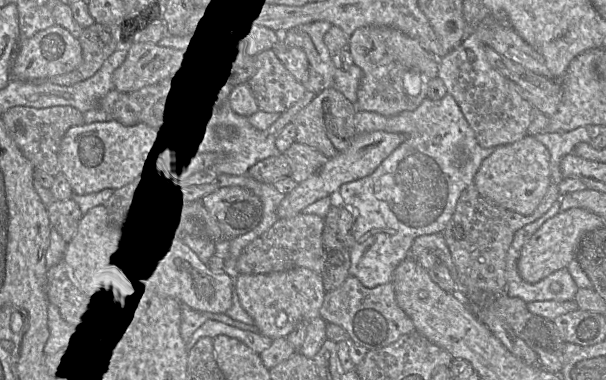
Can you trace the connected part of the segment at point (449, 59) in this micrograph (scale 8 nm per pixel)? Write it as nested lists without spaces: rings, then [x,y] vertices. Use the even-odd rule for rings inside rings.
[[[469,30],[462,43],[439,60],[438,77],[443,81],[447,93],[451,94],[459,105],[466,120],[474,130],[479,145],[483,148],[497,148],[527,136],[528,127],[537,109],[519,94],[513,82],[491,67],[487,61],[485,46],[476,31]]]

